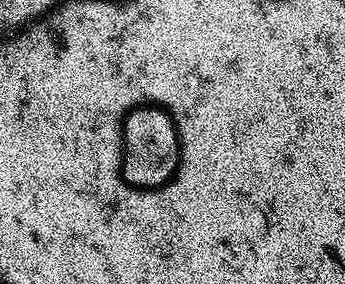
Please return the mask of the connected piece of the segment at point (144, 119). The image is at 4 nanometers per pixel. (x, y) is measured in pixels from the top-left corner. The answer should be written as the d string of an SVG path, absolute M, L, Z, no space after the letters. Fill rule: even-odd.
M139 105L124 119L122 129L121 175L136 188L159 188L176 173L180 149L176 125L172 117L159 105Z

